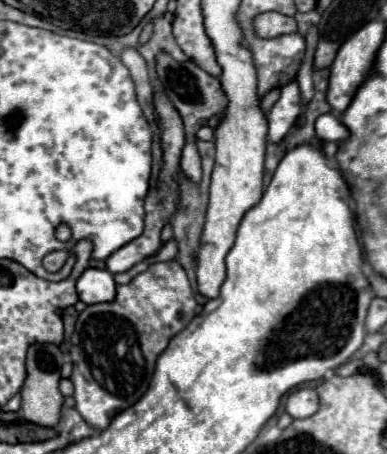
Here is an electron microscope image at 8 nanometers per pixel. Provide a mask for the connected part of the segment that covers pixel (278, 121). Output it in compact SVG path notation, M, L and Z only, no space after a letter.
M297 80L285 84L281 88L281 98L275 102L271 108L267 120L269 120L269 140L271 142L281 142L287 132L293 128L297 118L303 112L303 102L301 102L301 92L297 86Z

